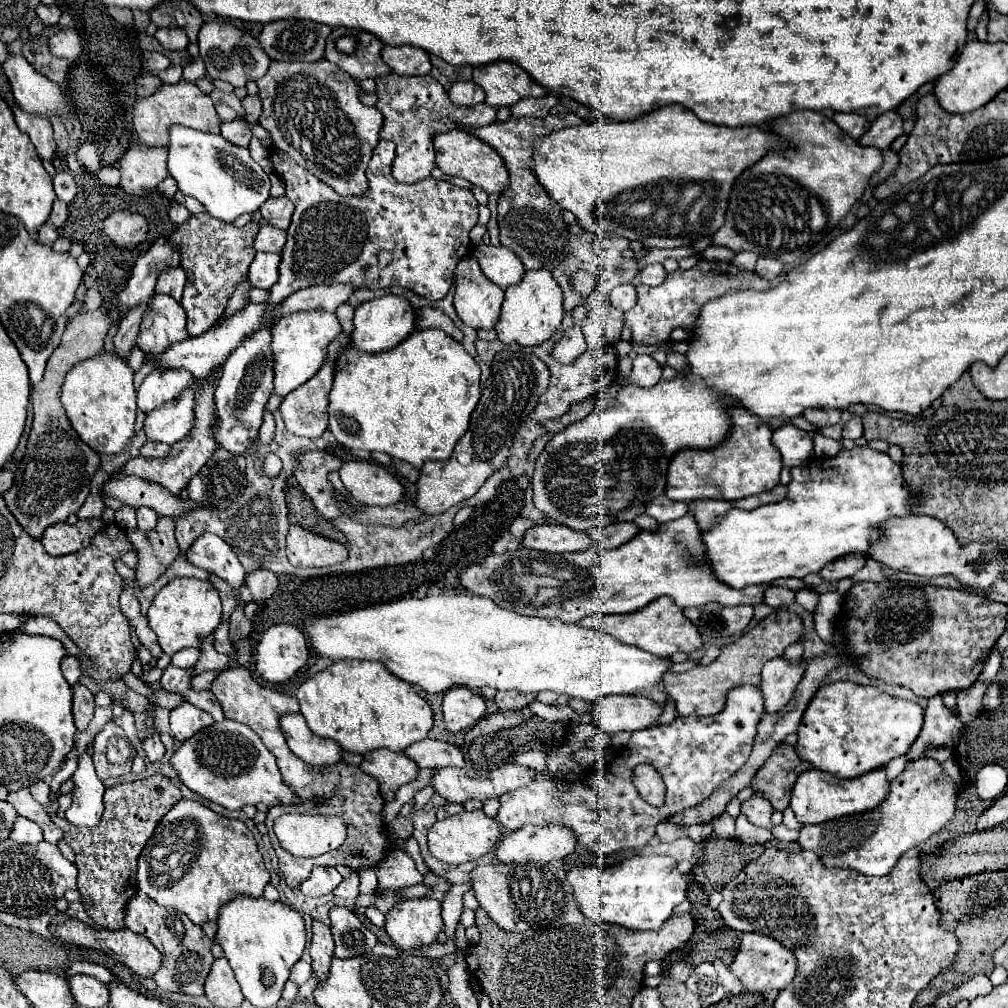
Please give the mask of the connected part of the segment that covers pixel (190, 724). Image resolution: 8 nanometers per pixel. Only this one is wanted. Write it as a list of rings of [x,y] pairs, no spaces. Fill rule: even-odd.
[[[182,703],[170,711],[170,729],[178,741],[190,739],[196,731],[200,731],[212,723],[214,723],[214,719],[206,711],[194,707],[190,703]]]

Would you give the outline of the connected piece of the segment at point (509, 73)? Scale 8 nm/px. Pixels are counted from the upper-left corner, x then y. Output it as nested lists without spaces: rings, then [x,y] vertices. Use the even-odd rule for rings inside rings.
[[[496,61],[474,69],[474,81],[484,89],[490,107],[514,105],[524,97],[544,97],[546,89],[510,61]]]

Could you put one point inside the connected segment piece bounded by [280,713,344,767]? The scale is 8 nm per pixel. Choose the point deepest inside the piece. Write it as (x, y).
(312, 749)

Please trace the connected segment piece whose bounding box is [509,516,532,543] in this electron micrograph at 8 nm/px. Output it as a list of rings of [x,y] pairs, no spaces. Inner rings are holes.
[[[519,516],[511,524],[509,531],[512,533],[512,535],[516,535],[521,543],[523,535],[528,529],[530,529],[530,527],[532,527],[532,521],[528,521],[528,519],[522,519],[522,517]]]

